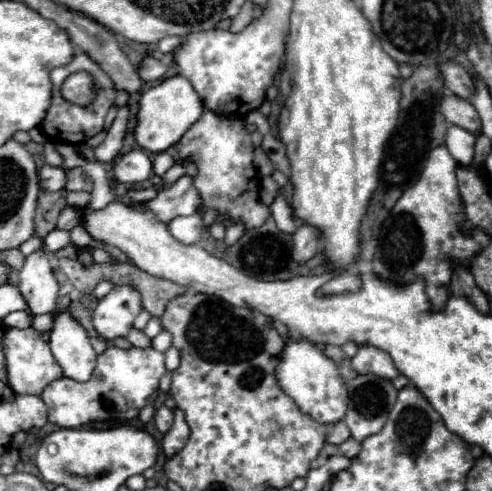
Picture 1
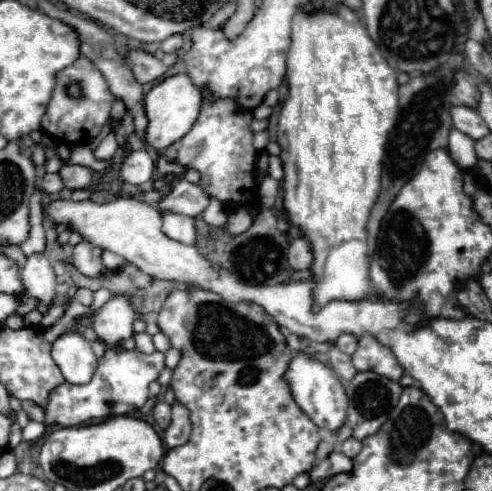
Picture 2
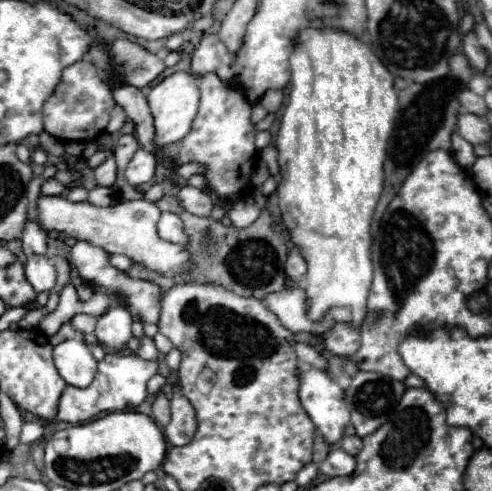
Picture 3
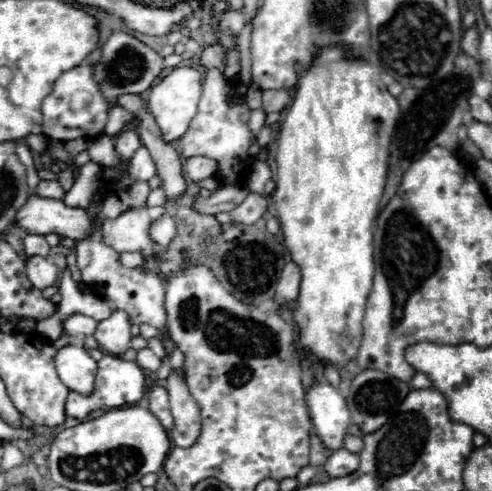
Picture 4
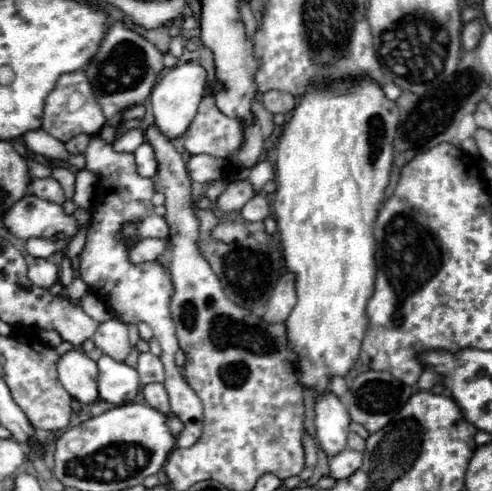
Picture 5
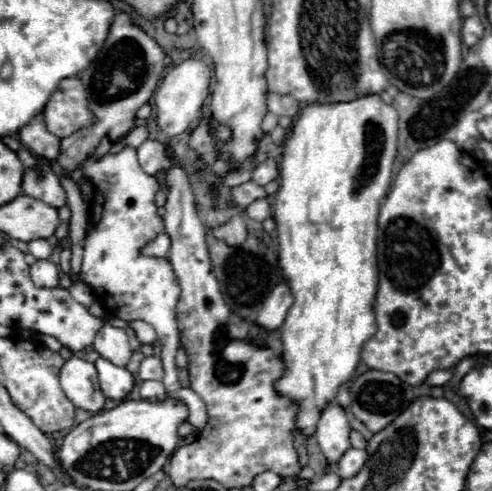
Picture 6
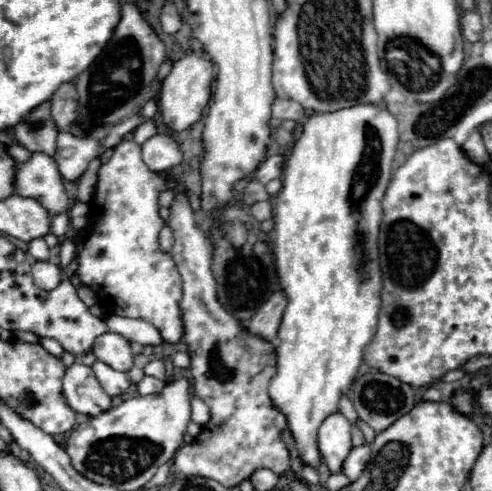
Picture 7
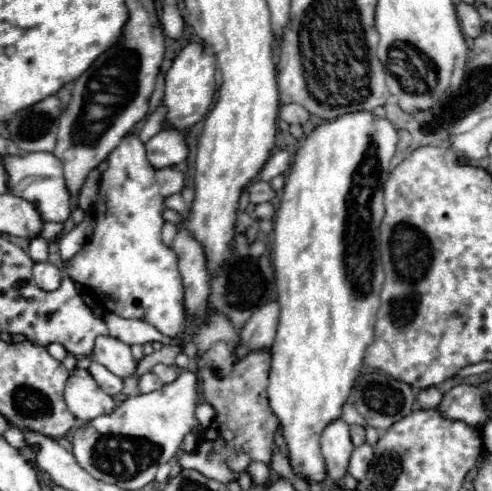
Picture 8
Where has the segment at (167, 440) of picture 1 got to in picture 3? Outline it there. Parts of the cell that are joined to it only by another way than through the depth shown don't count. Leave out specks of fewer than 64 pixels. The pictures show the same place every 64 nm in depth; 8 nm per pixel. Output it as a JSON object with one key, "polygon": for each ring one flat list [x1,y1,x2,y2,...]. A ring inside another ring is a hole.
{"polygon":[[172,384,170,406,172,406,172,422,164,430,166,440,170,446,186,446,196,434,198,422,190,400,182,394,178,384]]}

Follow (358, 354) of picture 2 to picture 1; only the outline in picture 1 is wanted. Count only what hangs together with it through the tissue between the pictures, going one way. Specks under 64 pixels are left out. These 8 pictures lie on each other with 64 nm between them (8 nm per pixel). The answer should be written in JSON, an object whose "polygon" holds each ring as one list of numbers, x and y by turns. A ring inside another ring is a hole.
{"polygon":[[362,344,358,348,358,354,352,358,352,366,358,374,372,372,374,376,384,376,388,380,394,380,400,374,388,352,382,352,380,348,368,344]]}

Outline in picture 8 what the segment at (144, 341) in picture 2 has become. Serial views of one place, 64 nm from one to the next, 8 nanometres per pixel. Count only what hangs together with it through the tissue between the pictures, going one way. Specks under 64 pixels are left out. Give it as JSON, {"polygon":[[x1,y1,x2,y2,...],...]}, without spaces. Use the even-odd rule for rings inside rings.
{"polygon":[[156,364,152,368,152,372,156,372,156,376,164,382,164,384,170,384,178,378,178,370,174,366,166,366,166,364]]}

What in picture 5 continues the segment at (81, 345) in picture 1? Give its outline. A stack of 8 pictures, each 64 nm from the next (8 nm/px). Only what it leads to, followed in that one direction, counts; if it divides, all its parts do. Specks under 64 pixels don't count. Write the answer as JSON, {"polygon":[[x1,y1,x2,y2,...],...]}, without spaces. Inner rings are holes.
{"polygon":[[78,348,66,352,58,362,58,378,62,386,80,404,96,404,100,400,96,376,98,376,96,362,90,360]]}

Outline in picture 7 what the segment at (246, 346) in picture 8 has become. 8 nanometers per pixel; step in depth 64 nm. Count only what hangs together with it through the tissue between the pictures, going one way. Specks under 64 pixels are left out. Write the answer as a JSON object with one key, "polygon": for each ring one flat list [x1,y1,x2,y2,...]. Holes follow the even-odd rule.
{"polygon":[[274,292,260,308,258,312,252,316,252,320,246,324,246,330,252,336,258,336,266,342,274,342,276,332,280,328,280,320,284,314,284,294,282,292]]}

